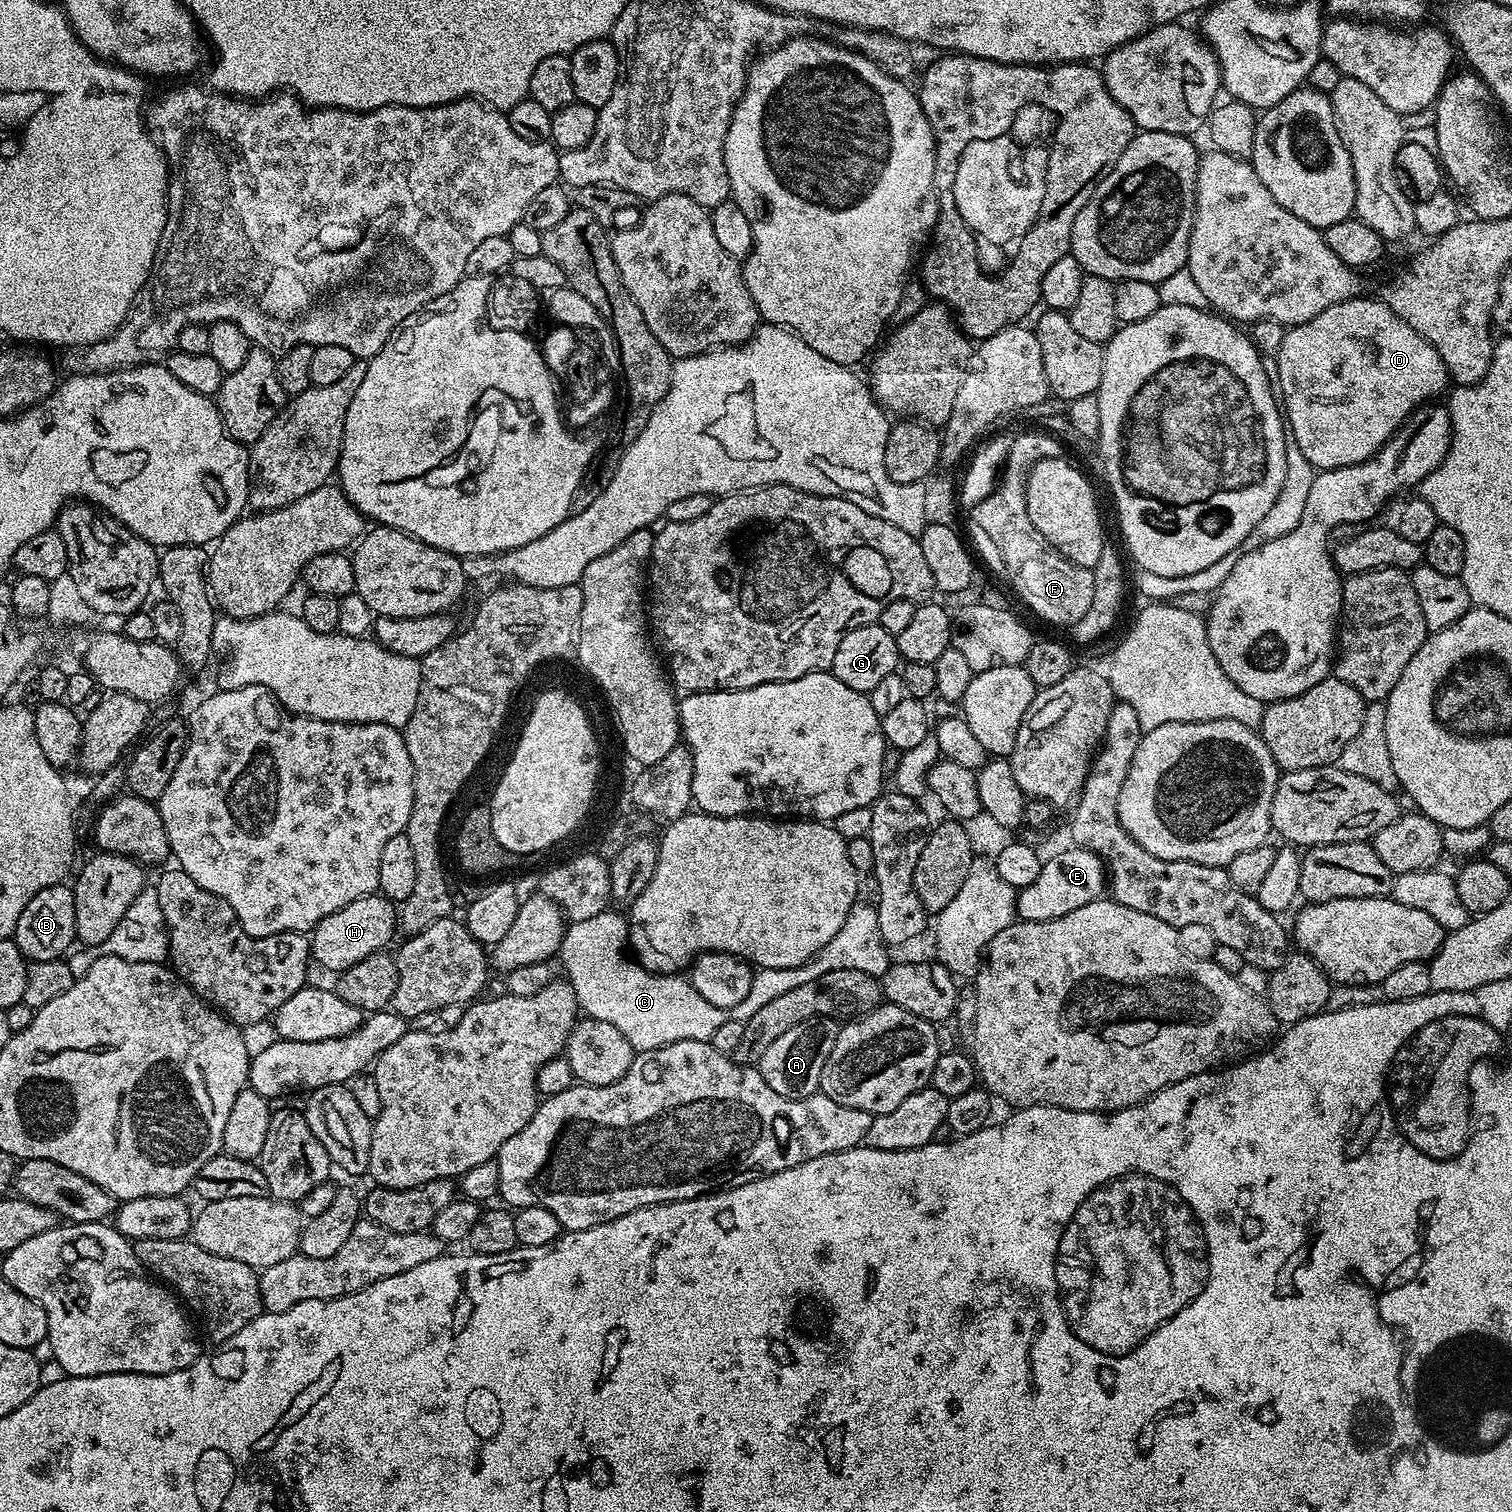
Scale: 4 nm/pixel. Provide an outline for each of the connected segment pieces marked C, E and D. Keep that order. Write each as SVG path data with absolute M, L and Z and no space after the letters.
M858 902L850 910L846 922L842 922L842 930L818 950L814 959L807 960L802 966L790 966L789 968L756 968L752 977L750 994L738 1002L738 1006L733 1008L723 1008L713 1006L711 1002L706 1002L698 990L694 990L691 979L680 974L657 974L643 968L626 949L628 943L628 918L623 911L612 912L605 910L602 914L594 914L594 918L582 918L573 920L565 927L564 937L560 943L558 961L564 967L563 975L576 994L576 1001L580 1003L580 1012L585 1017L602 1022L610 1022L610 1026L617 1028L625 1036L626 1042L636 1052L645 1052L661 1048L674 1042L683 1040L706 1040L711 1041L714 1030L731 1020L748 1020L757 1013L766 1002L771 1002L773 998L779 998L789 990L795 990L798 986L803 986L805 982L810 982L814 978L822 978L822 974L830 974L830 970L862 970L862 974L870 974L877 978L884 976L890 967L889 945L884 943L882 934L878 928L878 914L875 903Z
M1068 846L1065 852L1043 861L1040 873L1030 886L1019 889L1016 893L1016 915L1021 920L1030 922L1046 922L1054 918L1062 918L1070 914L1070 910L1078 910L1078 906L1086 906L1090 902L1101 899L1106 892L1106 869L1100 860L1085 848Z
M1357 298L1338 302L1338 306L1330 306L1330 310L1322 310L1322 314L1318 314L1318 318L1310 318L1310 322L1291 325L1286 331L1285 338L1282 339L1281 348L1275 355L1278 364L1276 384L1279 395L1282 397L1283 415L1286 417L1286 423L1293 428L1294 438L1297 439L1302 454L1306 456L1306 461L1310 462L1316 470L1354 466L1366 462L1404 425L1405 420L1417 408L1435 401L1439 397L1436 395L1444 387L1447 389L1450 384L1448 371L1442 358L1438 356L1438 350L1434 350L1434 346L1430 346L1430 342L1426 342L1426 338L1422 338L1409 324L1402 322L1402 318L1398 318L1398 314L1394 314L1394 310L1390 310L1390 306L1384 303L1383 299L1364 299Z

